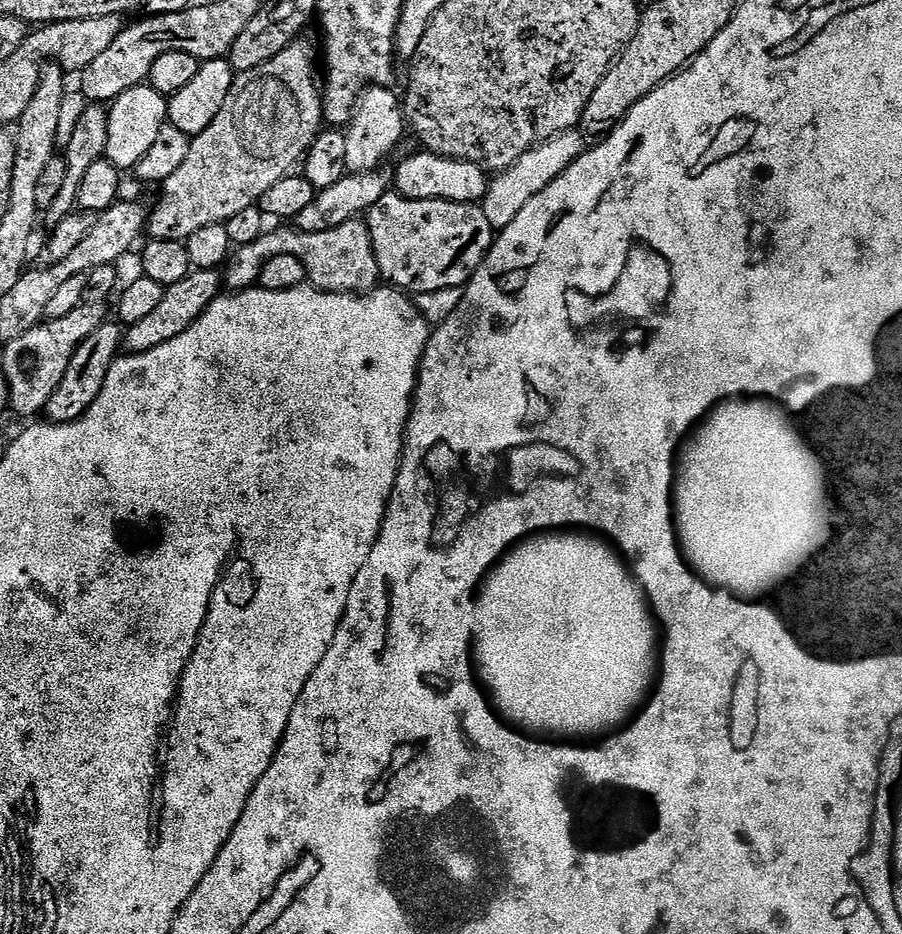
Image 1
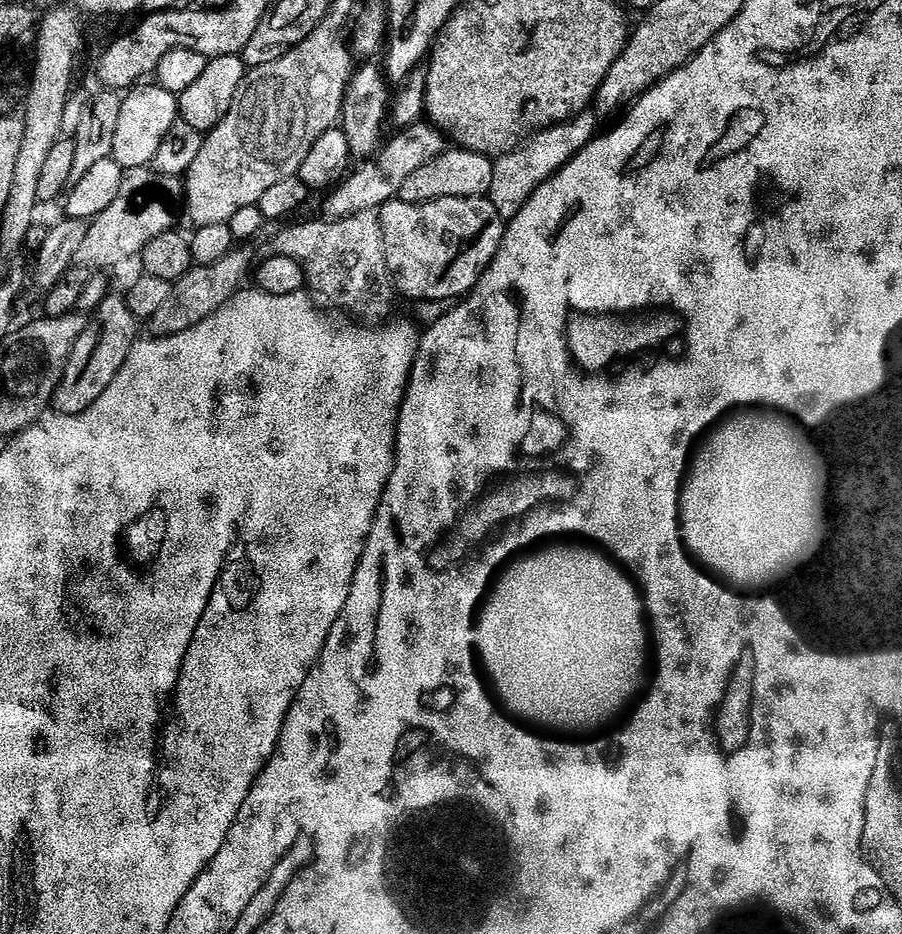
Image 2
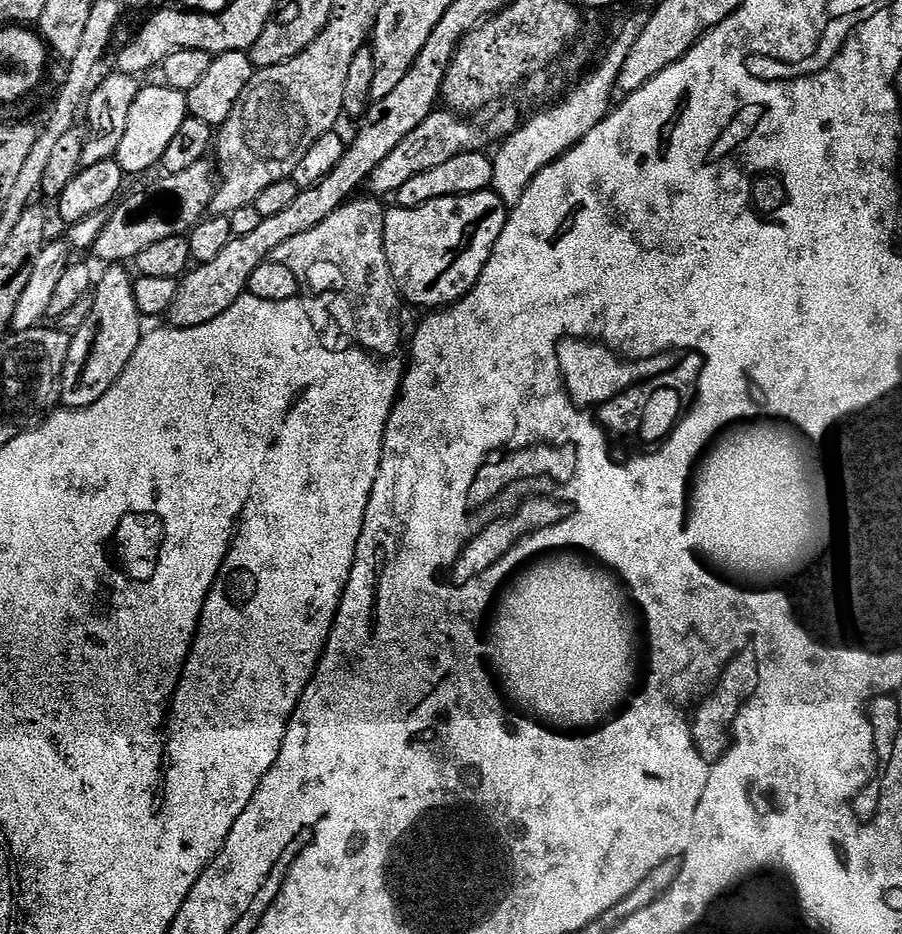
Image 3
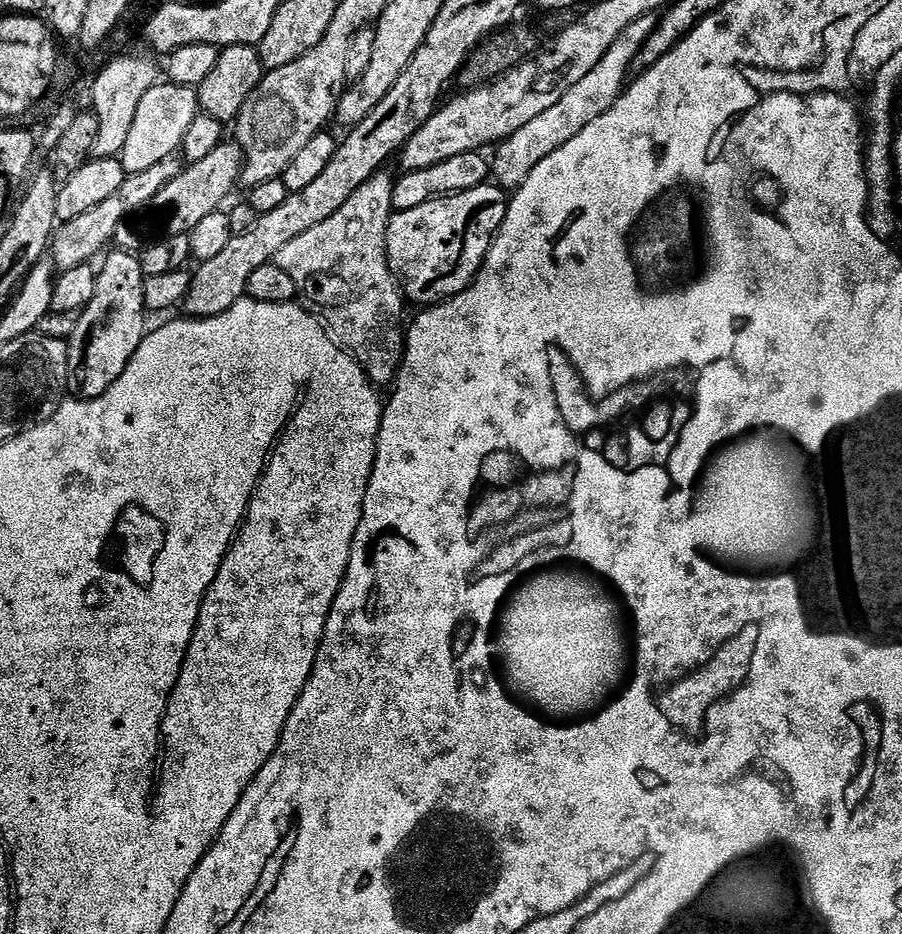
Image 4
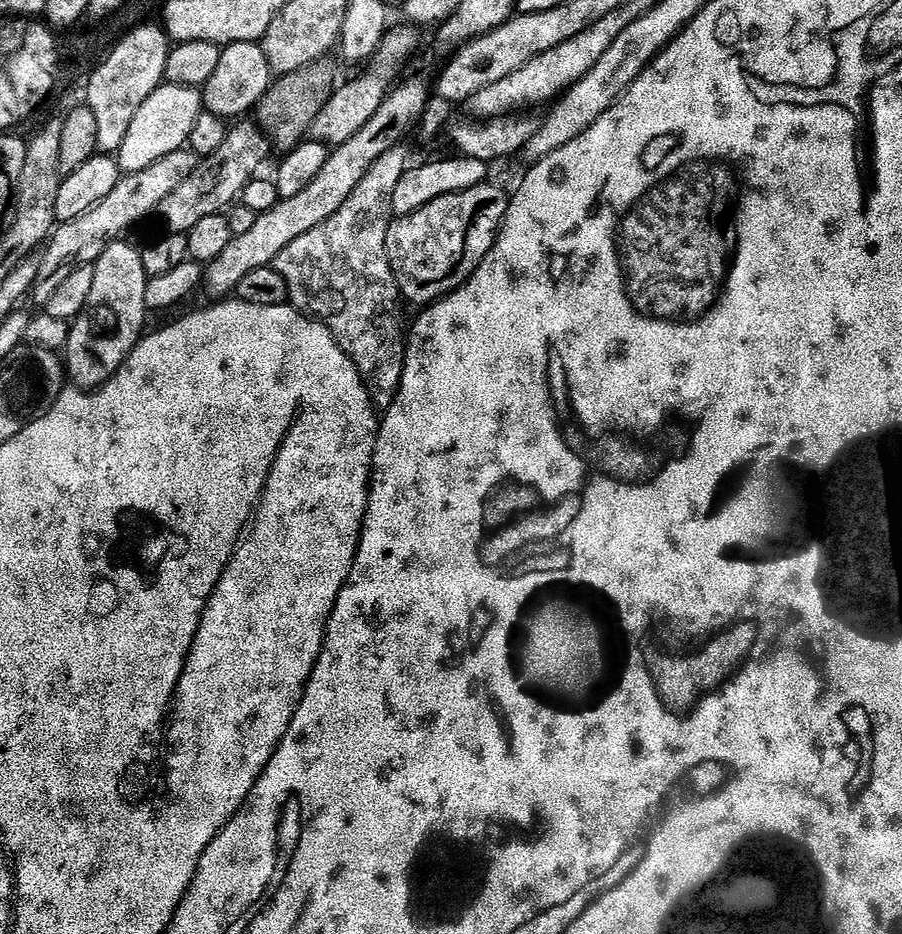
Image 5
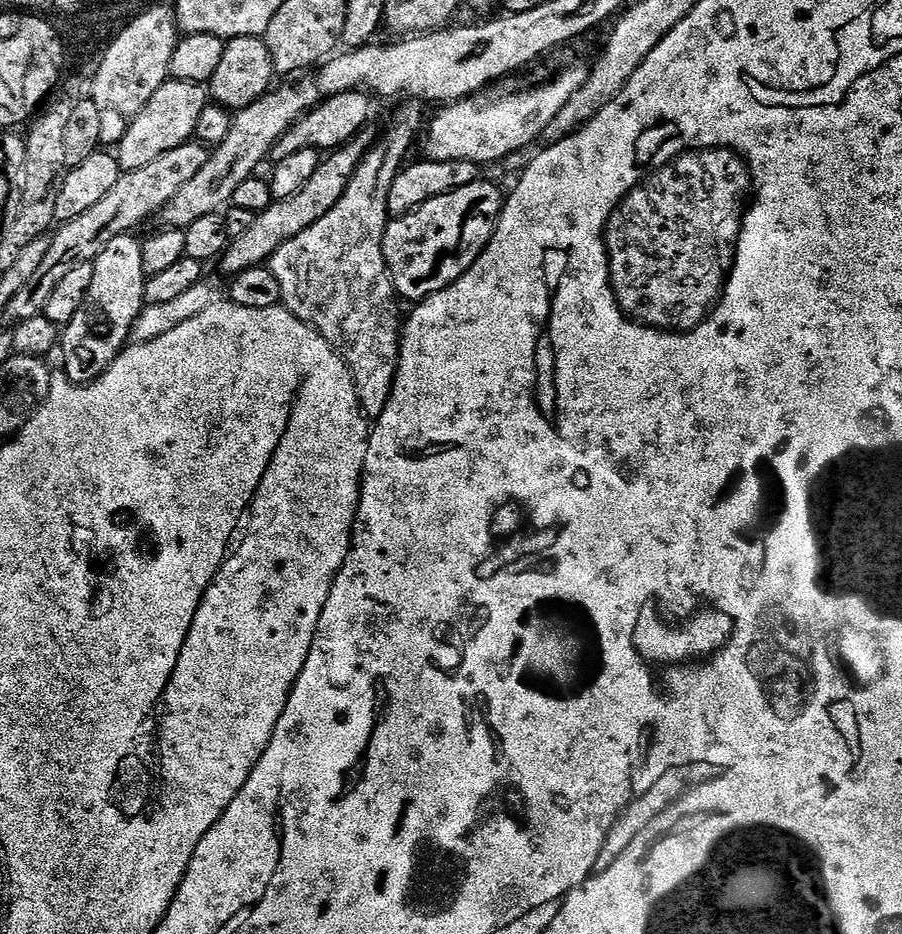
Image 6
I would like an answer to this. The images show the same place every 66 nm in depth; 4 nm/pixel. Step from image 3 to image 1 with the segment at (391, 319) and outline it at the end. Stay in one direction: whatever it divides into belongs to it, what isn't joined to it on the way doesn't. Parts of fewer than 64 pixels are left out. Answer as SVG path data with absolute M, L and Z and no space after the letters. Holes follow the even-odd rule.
M357 218L334 230L321 232L302 232L295 226L265 231L254 242L239 245L228 258L222 272L222 280L229 289L243 290L253 287L262 274L262 266L278 254L294 254L306 266L306 274L311 287L324 292L370 292L381 283L380 267L374 254L374 246L367 223Z

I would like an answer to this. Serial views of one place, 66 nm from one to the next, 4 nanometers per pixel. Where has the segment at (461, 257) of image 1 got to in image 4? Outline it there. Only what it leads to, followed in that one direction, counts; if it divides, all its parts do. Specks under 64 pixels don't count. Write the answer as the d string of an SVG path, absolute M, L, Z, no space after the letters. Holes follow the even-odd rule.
M495 182L478 186L474 190L454 192L451 196L441 196L414 210L393 211L386 230L386 254L393 278L400 291L409 301L419 306L435 306L465 292L476 279L488 256L496 235L500 233L502 222L508 213L509 193Z

